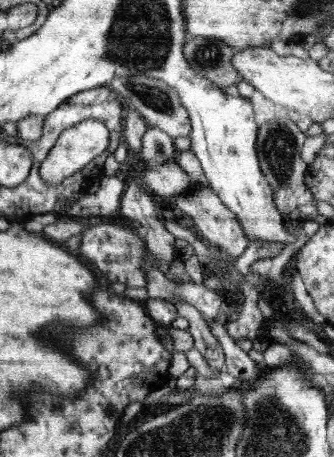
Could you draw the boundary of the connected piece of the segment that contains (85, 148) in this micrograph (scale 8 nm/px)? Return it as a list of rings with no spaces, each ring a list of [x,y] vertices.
[[[85,119],[83,122],[75,123],[73,127],[66,129],[61,135],[55,146],[50,150],[41,166],[41,177],[43,181],[55,186],[60,181],[64,181],[71,175],[75,175],[84,166],[87,166],[93,159],[101,156],[102,152],[109,144],[108,128],[95,119]]]

